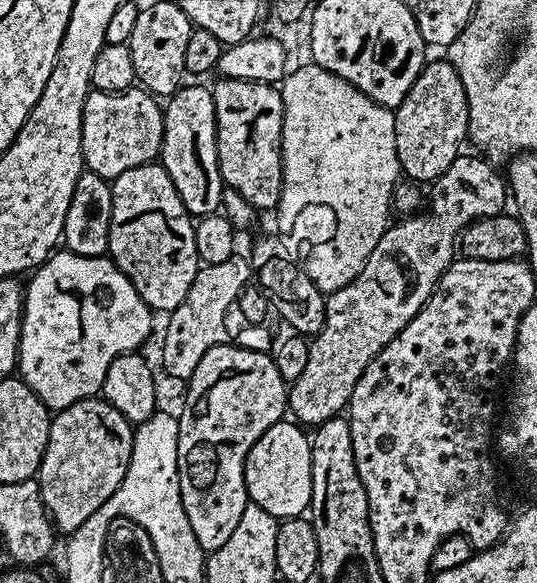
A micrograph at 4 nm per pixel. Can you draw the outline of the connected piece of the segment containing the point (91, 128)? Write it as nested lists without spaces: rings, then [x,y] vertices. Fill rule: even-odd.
[[[139,85],[118,93],[91,90],[82,113],[82,153],[87,170],[109,181],[126,169],[153,162],[159,156],[164,132],[164,108],[161,100]]]

